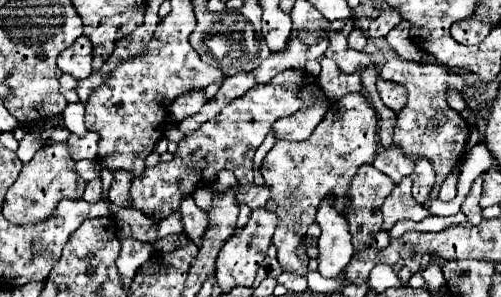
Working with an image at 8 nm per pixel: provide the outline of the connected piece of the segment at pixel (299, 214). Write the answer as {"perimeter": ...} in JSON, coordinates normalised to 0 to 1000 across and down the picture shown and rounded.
{"perimeter":[[[693,316],[673,350],[665,350],[613,471],[553,471],[549,492],[533,512],[521,586],[529,599],[529,620],[541,626],[541,673],[529,700],[557,721],[557,761],[549,774],[545,822],[553,828],[553,875],[569,916],[609,929],[617,862],[605,835],[597,835],[597,815],[613,781],[613,761],[629,747],[637,680],[653,653],[665,653],[669,700],[685,714],[689,646],[701,620],[701,599],[713,586],[721,552],[745,545],[749,512],[752,391],[725,316]]]}

